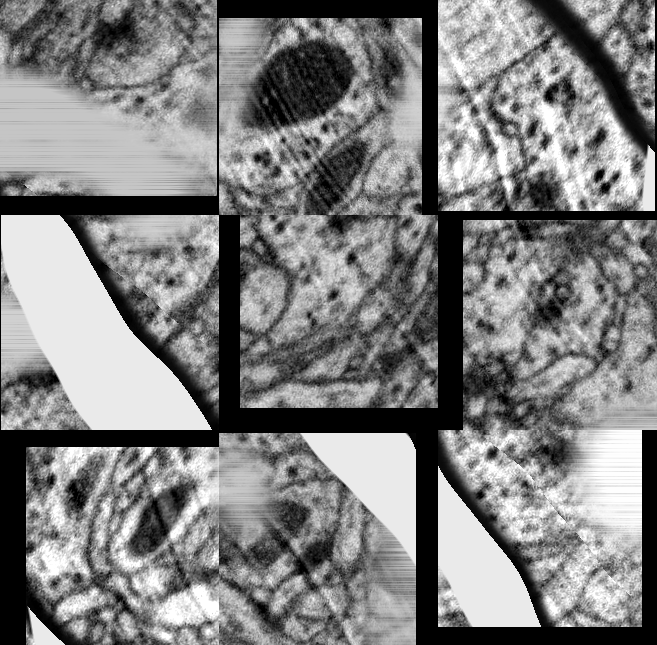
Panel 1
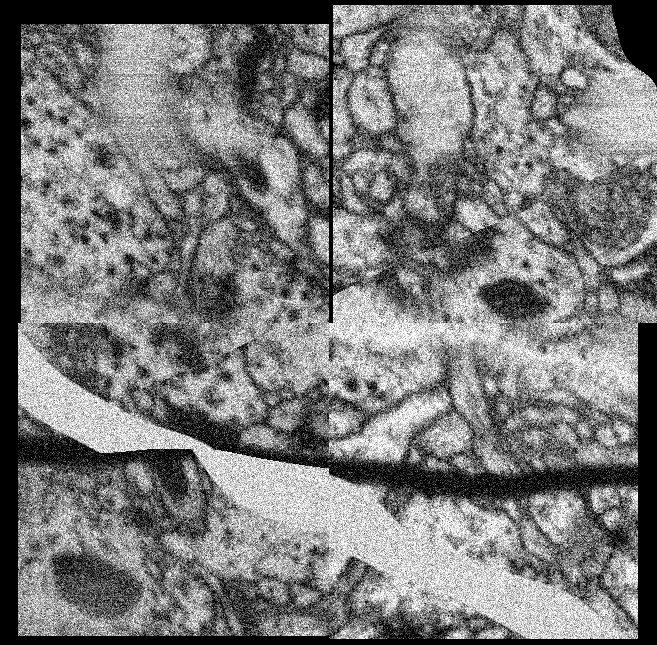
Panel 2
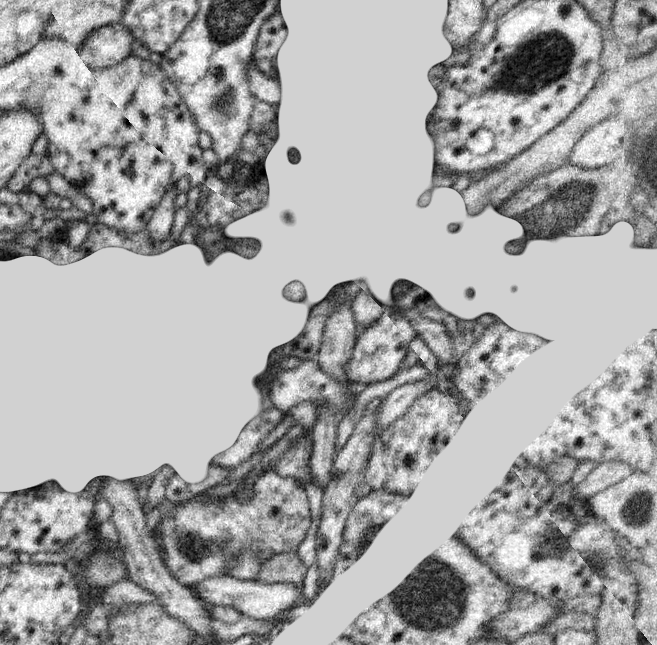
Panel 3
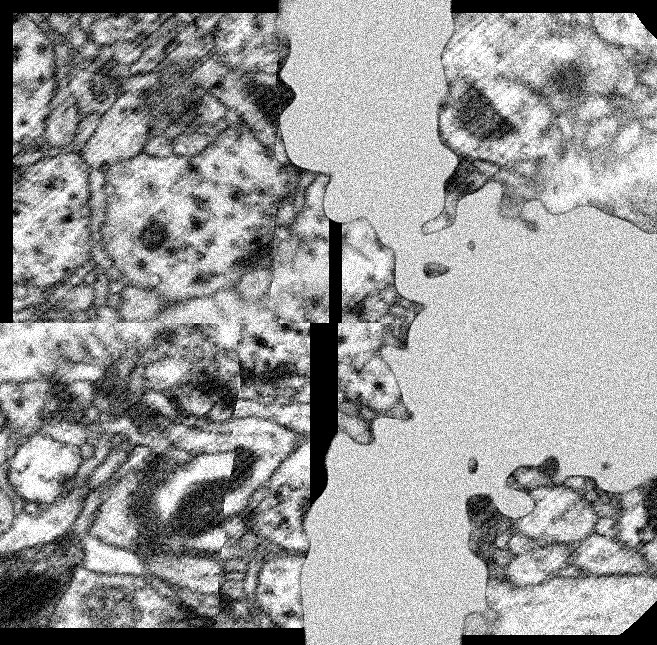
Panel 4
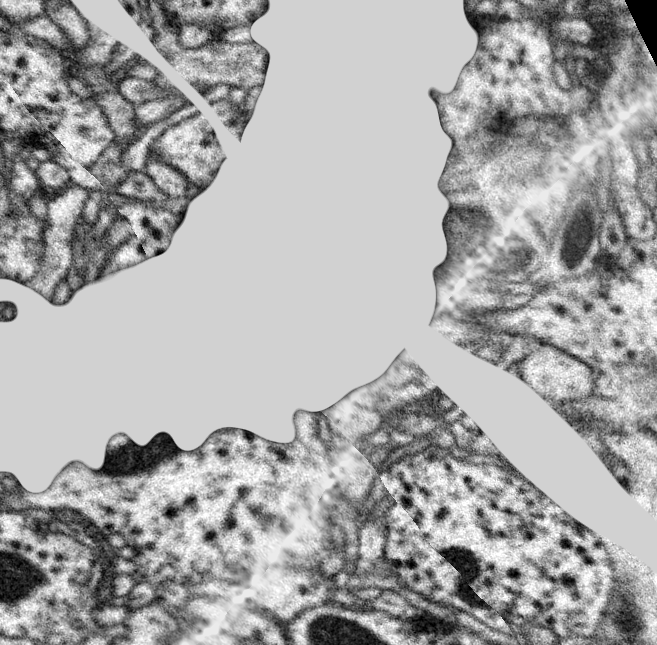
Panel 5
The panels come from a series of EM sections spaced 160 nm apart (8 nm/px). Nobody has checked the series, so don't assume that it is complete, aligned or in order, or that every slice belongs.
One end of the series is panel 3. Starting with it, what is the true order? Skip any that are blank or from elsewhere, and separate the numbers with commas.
3, 1, 5, 2, 4

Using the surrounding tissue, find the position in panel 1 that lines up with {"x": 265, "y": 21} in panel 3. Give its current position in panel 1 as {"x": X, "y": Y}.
{"x": 114, "y": 479}

